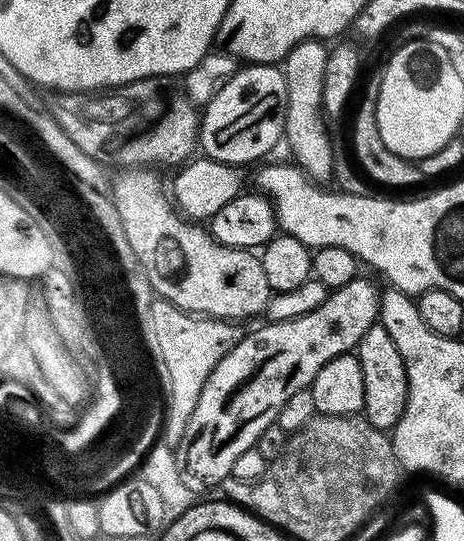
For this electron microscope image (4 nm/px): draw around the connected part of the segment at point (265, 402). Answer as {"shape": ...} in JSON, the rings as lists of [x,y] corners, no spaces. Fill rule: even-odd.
{"shape":[[[358,275],[354,281],[347,283],[347,287],[332,290],[325,301],[315,307],[315,311],[290,321],[269,321],[254,333],[246,332],[241,342],[216,364],[215,371],[208,377],[200,392],[199,402],[191,413],[191,419],[185,425],[184,435],[176,444],[176,459],[185,485],[196,493],[220,486],[232,474],[239,455],[254,448],[259,435],[263,435],[267,427],[276,425],[279,411],[283,411],[283,403],[287,403],[290,393],[310,388],[321,368],[339,355],[353,353],[359,339],[367,335],[372,325],[378,324],[381,295],[382,290],[377,289],[375,282],[368,281],[365,275]]]}

